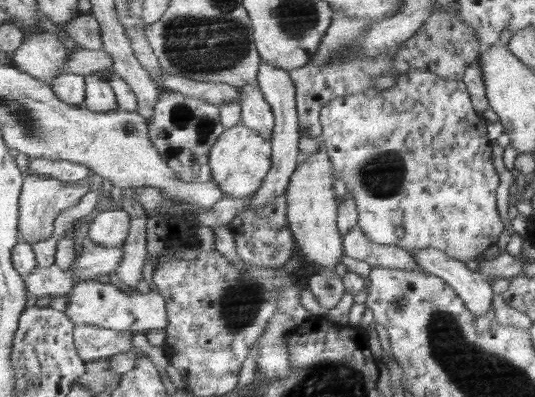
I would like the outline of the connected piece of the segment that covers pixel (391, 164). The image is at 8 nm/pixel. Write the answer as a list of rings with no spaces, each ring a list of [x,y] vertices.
[[[416,68],[398,73],[396,85],[374,97],[354,94],[338,97],[321,110],[320,137],[324,140],[323,146],[335,167],[334,175],[345,182],[355,196],[359,210],[358,225],[368,238],[410,252],[425,248],[440,249],[464,263],[480,260],[482,252],[496,245],[504,232],[496,206],[500,176],[492,162],[493,140],[486,138],[486,132],[482,130],[478,142],[470,136],[470,132],[478,132],[476,126],[464,126],[464,122],[474,114],[476,110],[463,81],[450,81],[439,74]]]

